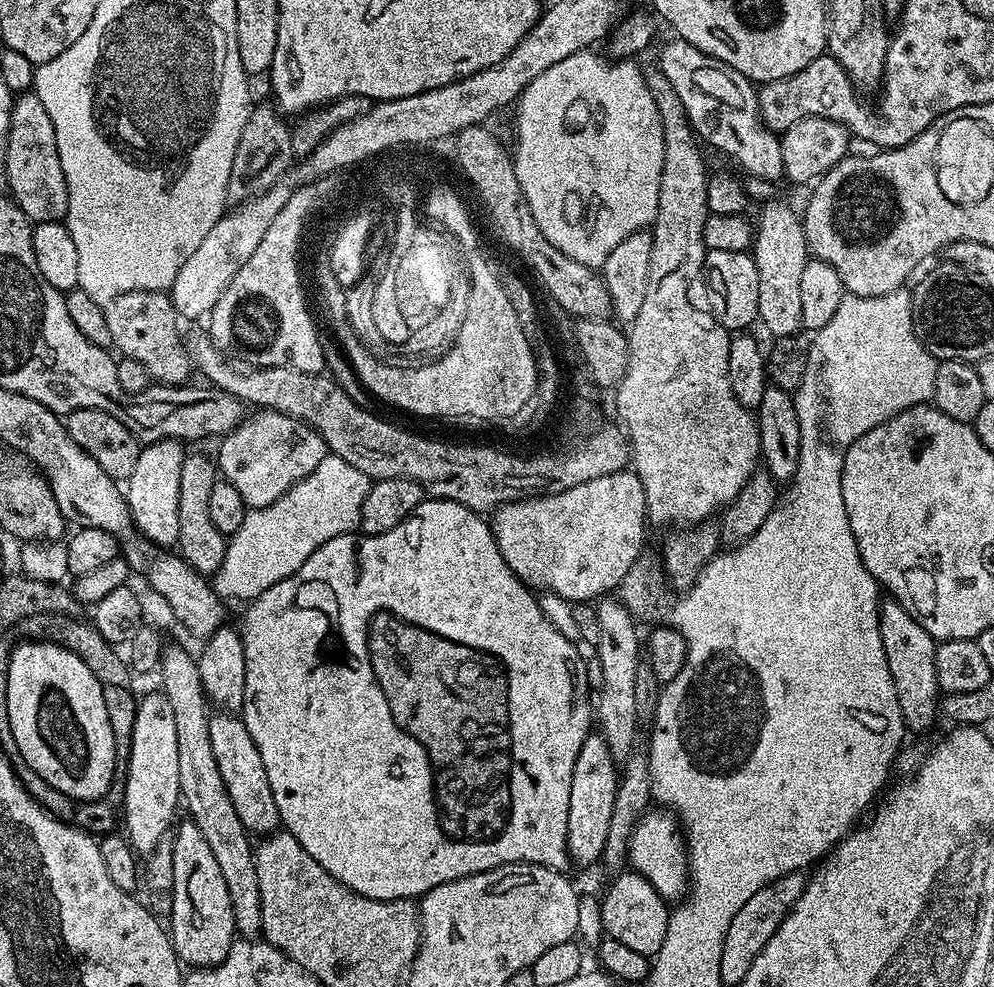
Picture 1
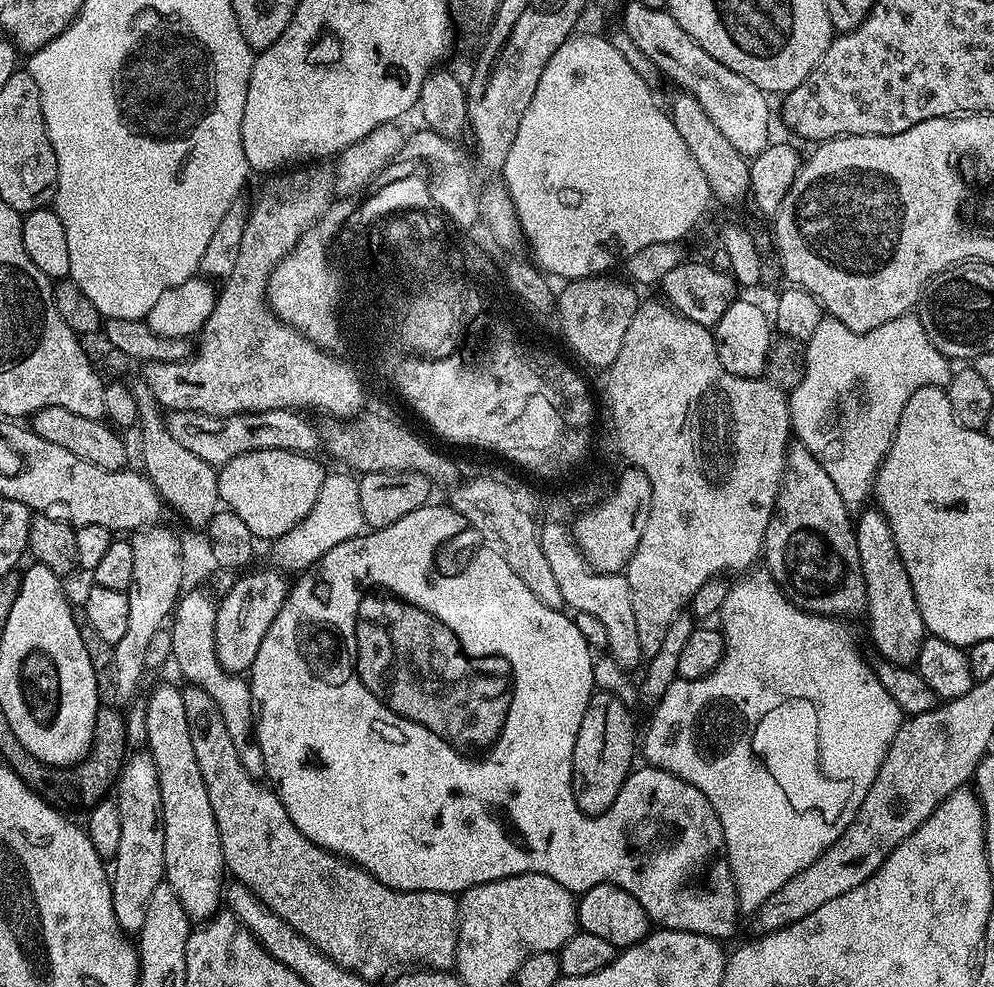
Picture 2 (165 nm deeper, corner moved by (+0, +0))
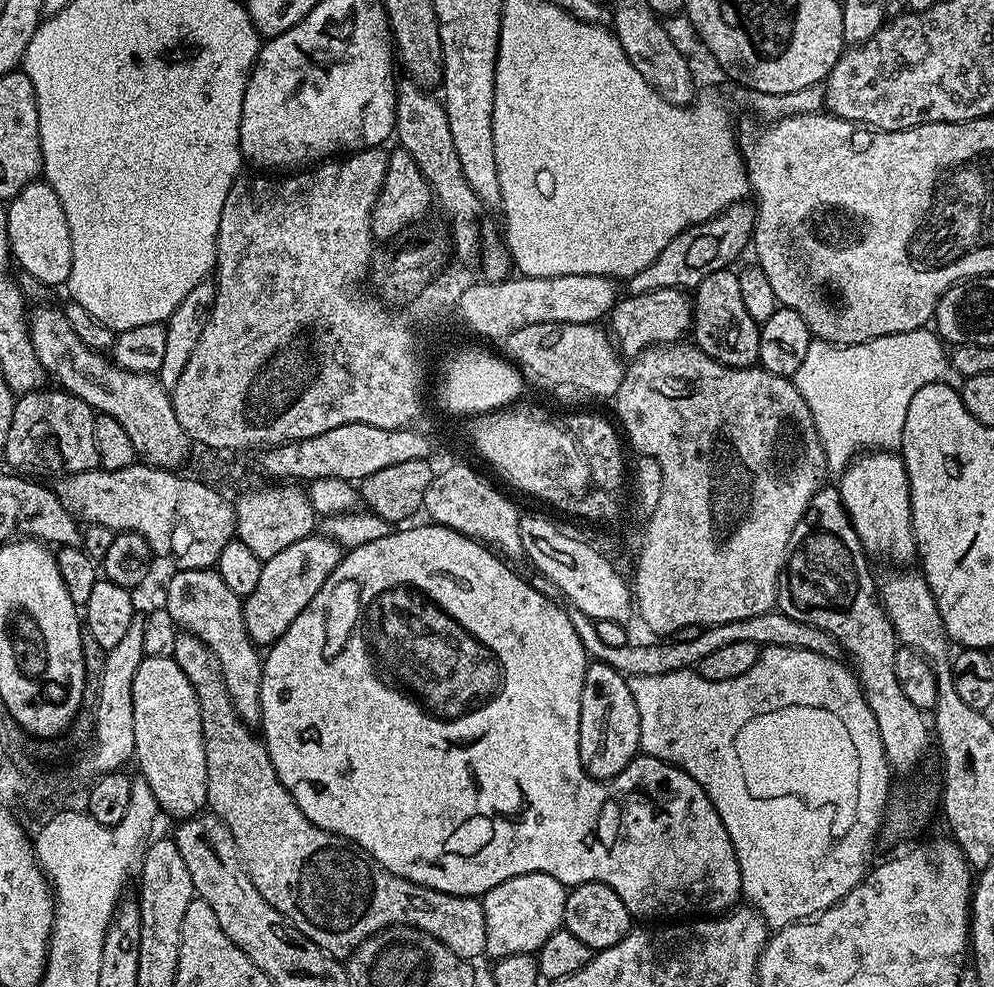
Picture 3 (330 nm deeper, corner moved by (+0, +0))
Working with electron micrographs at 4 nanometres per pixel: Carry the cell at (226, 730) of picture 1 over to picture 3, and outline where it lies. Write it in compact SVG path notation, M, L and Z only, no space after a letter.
M182 568L173 571L168 580L168 589L164 592L163 607L167 608L170 618L185 632L193 634L212 652L216 664L220 667L222 682L226 682L226 694L230 694L230 702L234 702L234 710L242 722L249 726L259 725L262 718L262 652L258 645L246 634L244 622L244 606L241 597L234 595L226 587L226 582L212 568Z

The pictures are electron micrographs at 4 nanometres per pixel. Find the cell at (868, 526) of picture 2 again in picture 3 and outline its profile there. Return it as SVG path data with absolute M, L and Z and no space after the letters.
M869 450L856 457L838 476L840 497L865 553L889 560L892 566L908 566L917 559L912 529L910 482L903 456L892 450Z

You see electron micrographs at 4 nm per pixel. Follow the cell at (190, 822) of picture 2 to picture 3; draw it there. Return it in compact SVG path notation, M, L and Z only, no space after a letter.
M145 656L144 661L134 673L134 746L136 747L135 763L140 763L139 775L144 776L146 782L154 792L154 798L160 804L165 813L176 816L175 818L187 818L203 813L208 802L208 779L206 778L206 750L204 749L204 735L202 734L202 714L198 710L198 698L194 694L194 686L190 686L190 678L182 674L182 666L171 656Z

